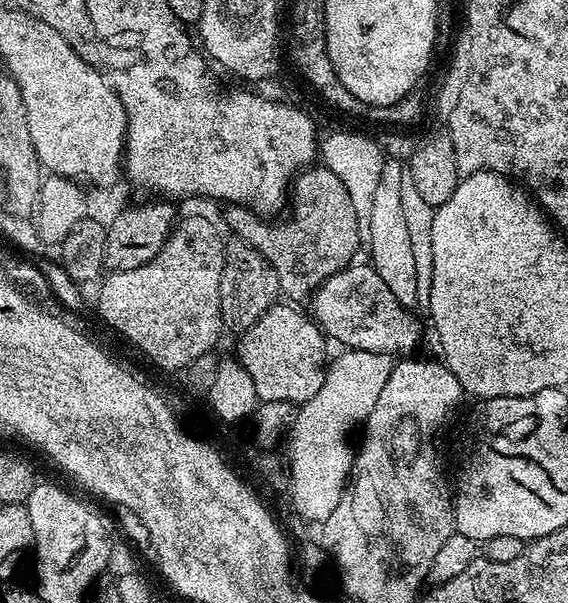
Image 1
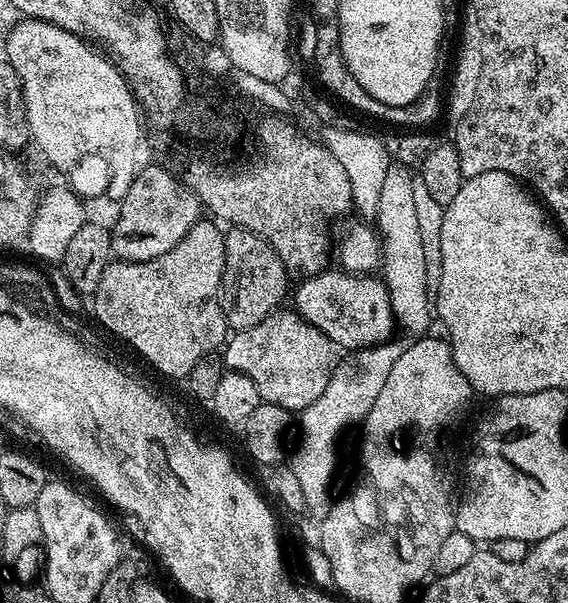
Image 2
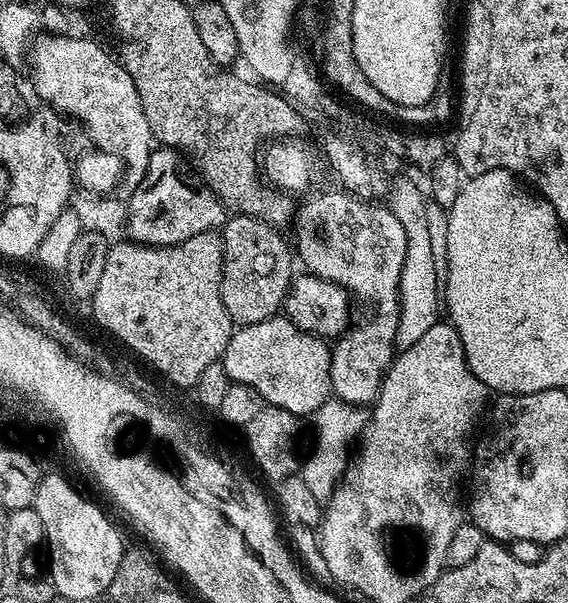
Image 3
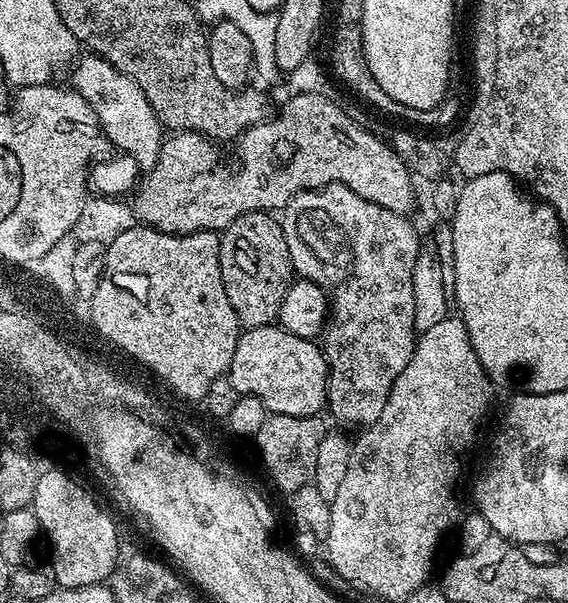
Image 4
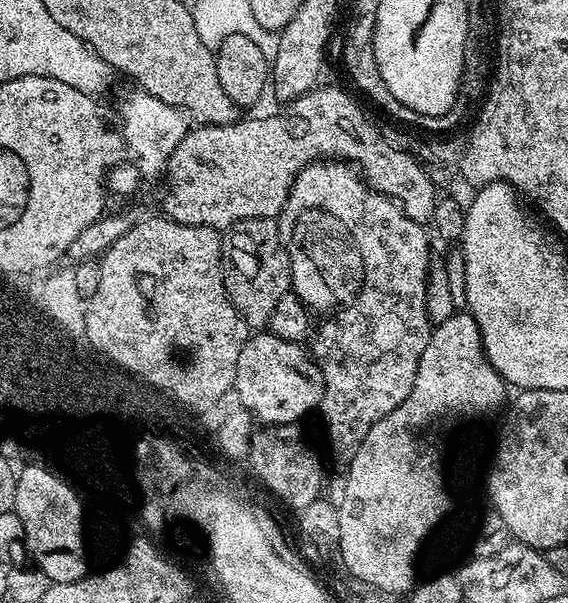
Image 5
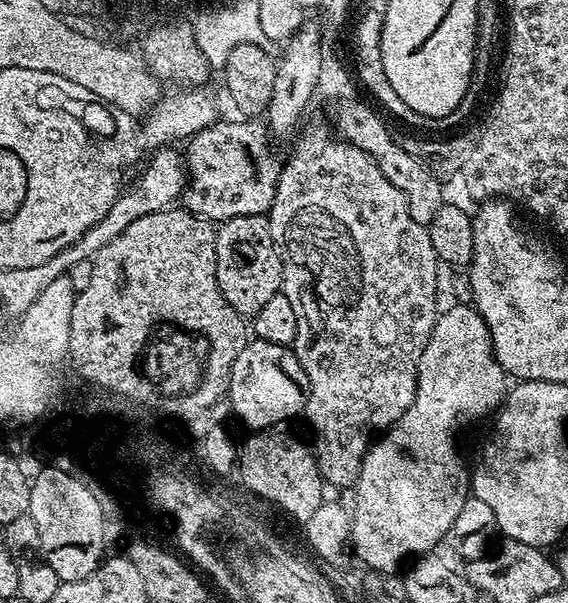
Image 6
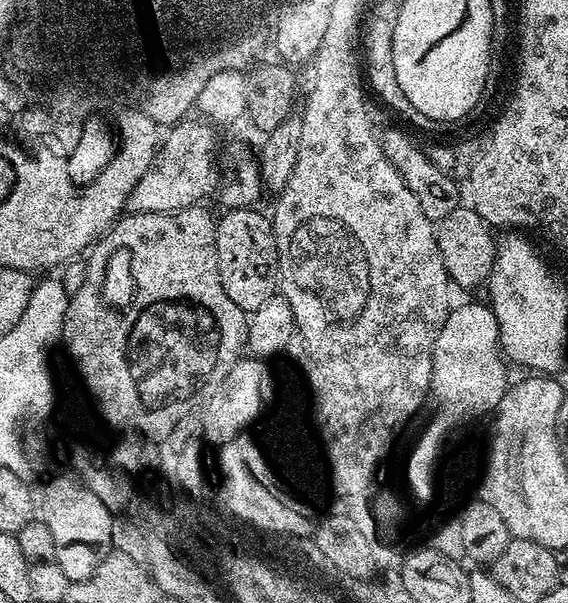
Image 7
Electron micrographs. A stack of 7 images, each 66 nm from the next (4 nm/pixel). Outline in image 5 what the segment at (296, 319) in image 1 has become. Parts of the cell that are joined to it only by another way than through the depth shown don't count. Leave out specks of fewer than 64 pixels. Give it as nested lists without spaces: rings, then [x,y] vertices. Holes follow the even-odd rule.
[[[260,330],[249,335],[248,341],[242,346],[242,354],[238,354],[234,389],[241,399],[242,408],[247,408],[261,425],[267,426],[295,424],[303,421],[302,418],[307,412],[315,413],[320,407],[324,383],[320,367],[312,359],[309,349],[303,343],[278,338],[272,332]]]

